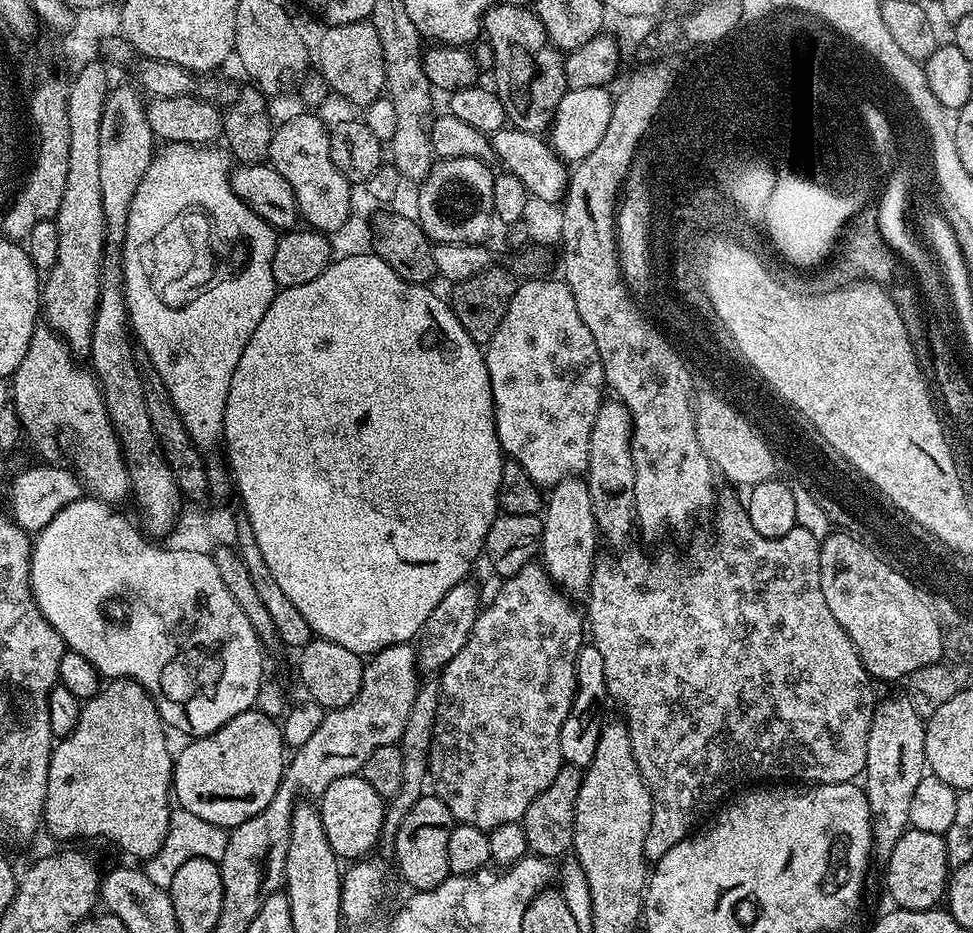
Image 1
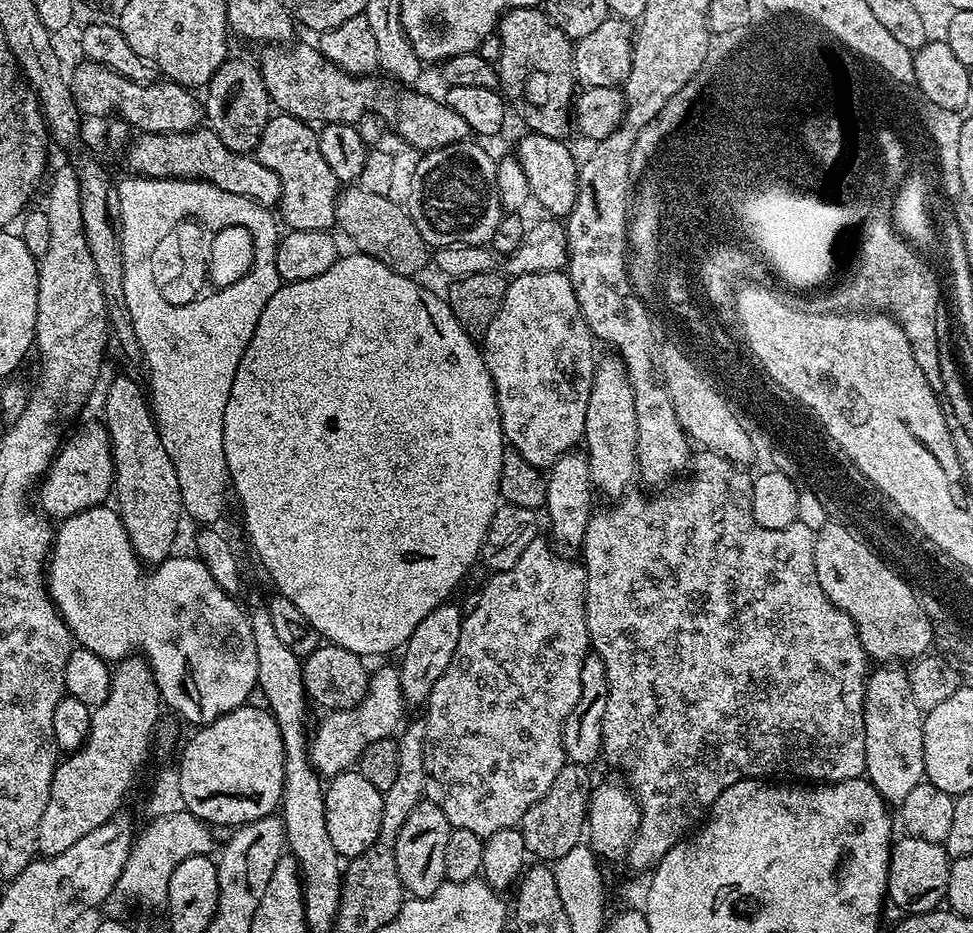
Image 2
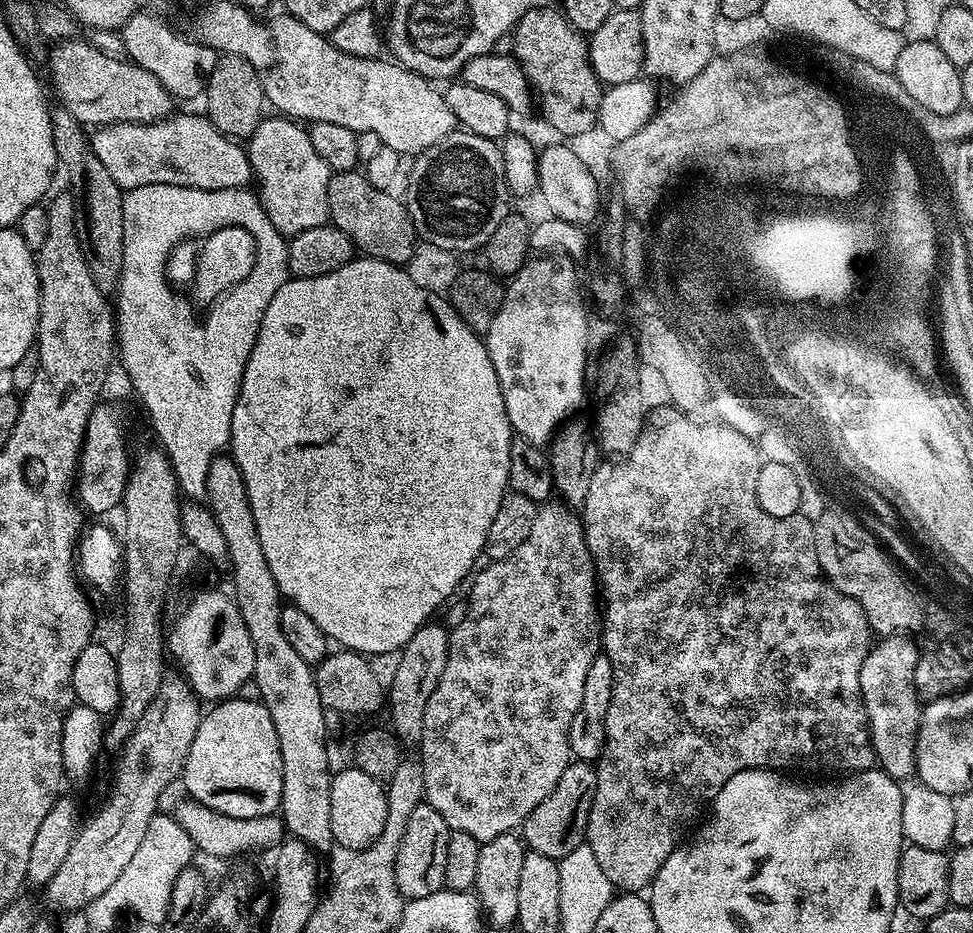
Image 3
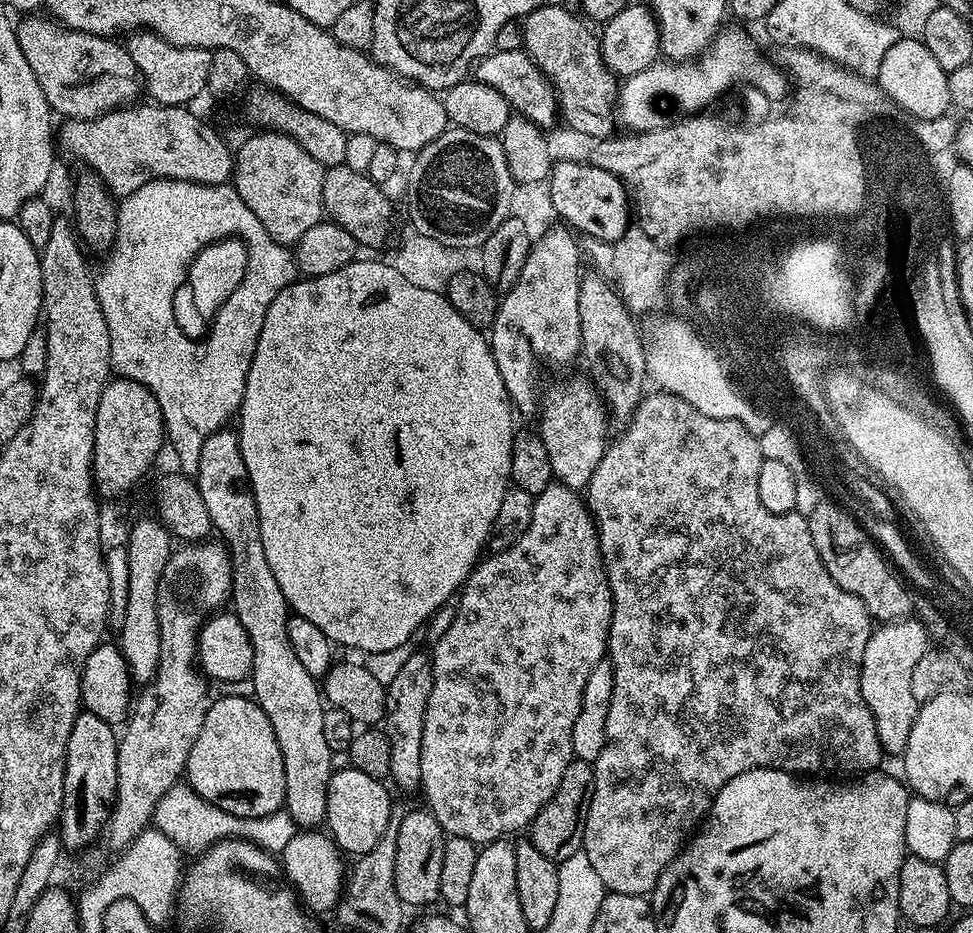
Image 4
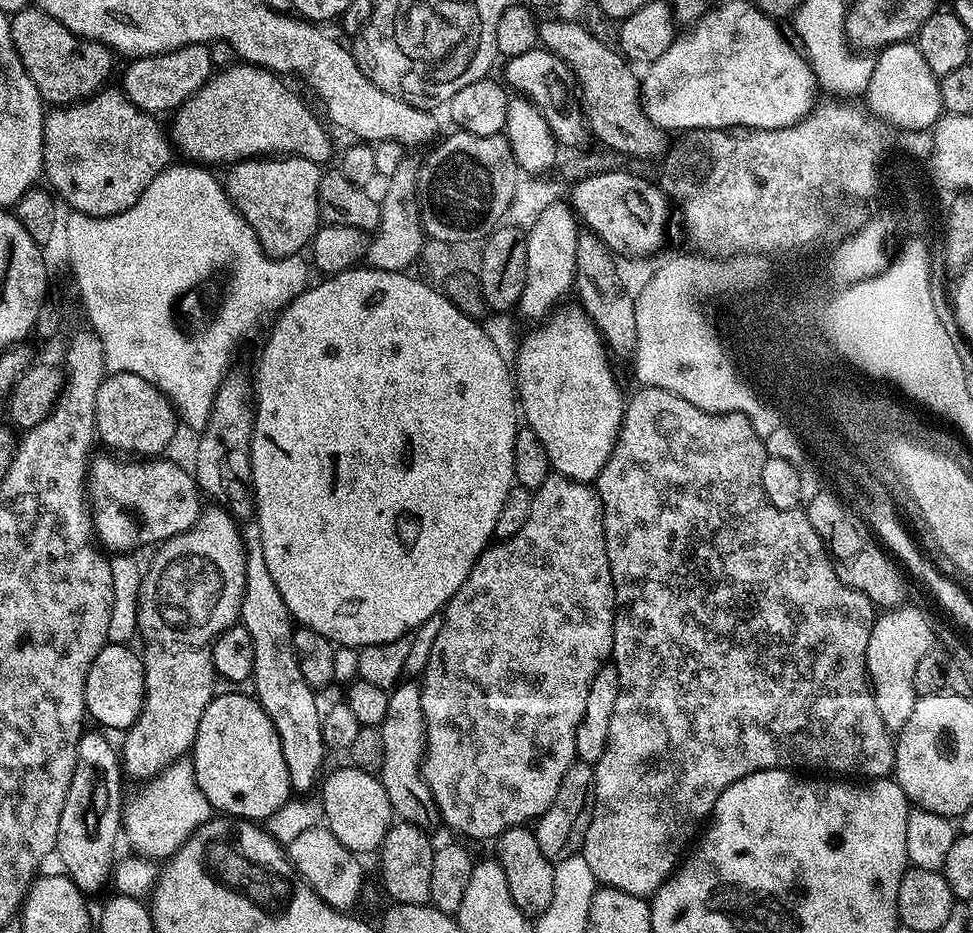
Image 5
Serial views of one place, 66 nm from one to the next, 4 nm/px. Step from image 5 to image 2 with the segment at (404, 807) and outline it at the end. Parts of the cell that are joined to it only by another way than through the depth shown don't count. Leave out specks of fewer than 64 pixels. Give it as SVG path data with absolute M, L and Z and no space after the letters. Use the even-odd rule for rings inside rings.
M445 602L430 610L430 614L426 614L426 618L422 618L418 626L414 626L414 634L410 634L410 638L403 646L404 657L398 661L398 667L405 705L427 705L428 695L434 682L438 682L438 678L446 674L446 666L450 666L450 658L454 658L454 650L458 650L458 634L462 634L465 613L462 608L460 612L459 606L452 603Z

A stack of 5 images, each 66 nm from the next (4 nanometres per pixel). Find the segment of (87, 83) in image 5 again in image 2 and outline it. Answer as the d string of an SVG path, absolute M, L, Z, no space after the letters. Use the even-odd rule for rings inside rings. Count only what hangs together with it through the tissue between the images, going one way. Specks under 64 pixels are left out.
M81 63L70 81L70 87L76 97L76 104L85 117L112 116L117 112L120 115L117 117L123 118L133 129L140 128L136 130L141 133L194 132L205 119L204 109L195 91L171 82L142 85L100 64Z

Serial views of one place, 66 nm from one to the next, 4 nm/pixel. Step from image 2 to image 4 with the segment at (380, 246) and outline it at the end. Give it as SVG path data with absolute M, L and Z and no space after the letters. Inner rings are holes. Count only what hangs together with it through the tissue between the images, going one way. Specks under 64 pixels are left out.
M339 164L324 171L322 184L324 213L327 219L342 226L361 247L378 248L388 240L392 232L392 204L384 190L361 172Z

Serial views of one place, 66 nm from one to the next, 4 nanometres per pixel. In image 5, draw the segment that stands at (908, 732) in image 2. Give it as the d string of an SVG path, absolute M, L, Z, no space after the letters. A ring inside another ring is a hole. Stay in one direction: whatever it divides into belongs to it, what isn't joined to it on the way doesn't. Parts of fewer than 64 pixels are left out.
M881 611L870 630L870 642L866 646L866 666L874 694L874 706L878 706L882 722L893 734L900 733L902 726L910 722L910 714L914 714L918 699L914 670L917 670L917 661L928 646L929 639L928 626L924 624L923 616L913 611Z

